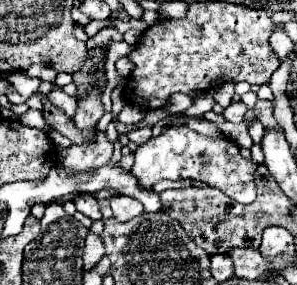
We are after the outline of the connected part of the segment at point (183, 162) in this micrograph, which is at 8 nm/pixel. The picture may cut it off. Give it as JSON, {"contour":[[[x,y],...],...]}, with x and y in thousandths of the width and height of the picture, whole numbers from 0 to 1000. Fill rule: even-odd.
{"contour":[[[562,449],[549,470],[495,491],[481,512],[455,526],[455,575],[441,589],[441,611],[455,611],[481,667],[508,667],[549,625],[643,625],[690,639],[697,653],[737,660],[751,681],[811,716],[838,716],[859,702],[859,589],[865,575],[825,561],[805,540],[805,512],[758,477],[690,484],[636,449]]]}

